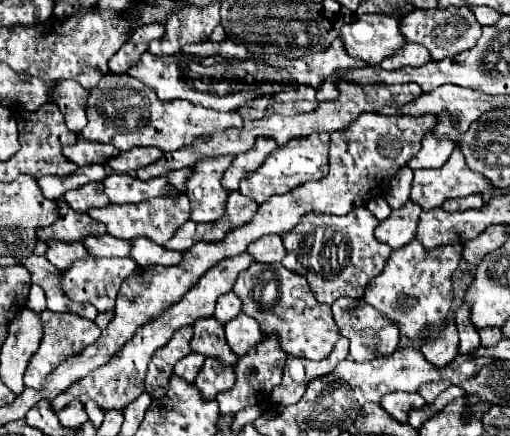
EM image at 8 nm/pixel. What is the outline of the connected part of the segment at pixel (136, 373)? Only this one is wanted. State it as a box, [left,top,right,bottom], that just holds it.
[51,253,253,413]

